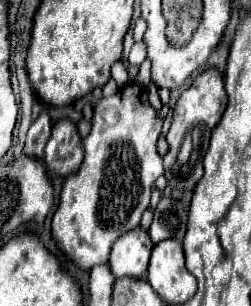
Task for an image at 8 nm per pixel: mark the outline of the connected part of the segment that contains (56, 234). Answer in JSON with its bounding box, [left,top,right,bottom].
[52,83,164,271]

